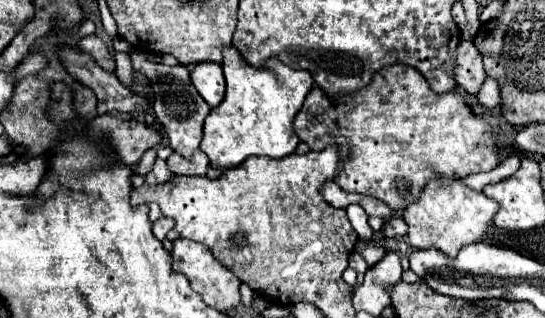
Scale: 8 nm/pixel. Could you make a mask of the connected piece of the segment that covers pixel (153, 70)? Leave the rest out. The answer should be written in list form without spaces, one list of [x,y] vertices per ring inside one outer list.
[[[132,52],[130,58],[132,58],[132,64],[134,64],[134,70],[142,72],[152,84],[152,90],[154,90],[154,114],[156,114],[156,120],[162,124],[164,132],[168,134],[170,146],[182,156],[192,156],[194,150],[198,150],[198,146],[200,146],[202,126],[204,126],[204,118],[210,112],[210,106],[202,100],[202,96],[194,88],[188,68],[182,66],[182,64],[166,66],[166,64],[150,62],[146,58],[146,54],[142,54],[142,52]]]

